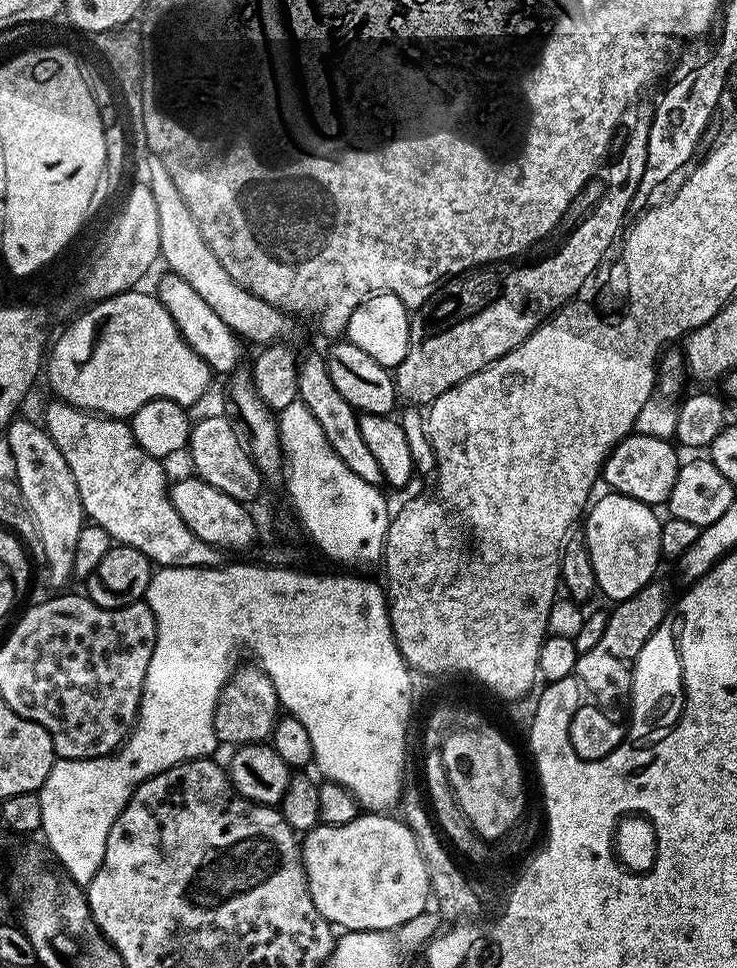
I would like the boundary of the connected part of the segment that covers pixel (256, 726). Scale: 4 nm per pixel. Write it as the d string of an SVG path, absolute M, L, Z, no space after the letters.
M241 667L224 686L216 703L212 726L221 745L263 744L271 737L278 719L278 701L270 678L259 667Z

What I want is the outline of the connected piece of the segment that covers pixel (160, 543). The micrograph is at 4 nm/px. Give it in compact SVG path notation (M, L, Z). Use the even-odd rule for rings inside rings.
M53 399L53 404L44 408L42 426L50 434L54 446L62 450L62 458L66 458L66 466L70 466L70 474L74 474L74 482L78 482L78 494L82 498L85 517L91 523L102 526L106 534L110 534L116 544L125 544L134 550L142 550L153 565L165 568L214 568L225 563L225 553L215 544L206 542L196 536L186 522L182 522L182 514L174 510L170 495L170 479L157 457L146 454L132 433L131 423L124 418L101 416L94 412L86 412L63 400Z

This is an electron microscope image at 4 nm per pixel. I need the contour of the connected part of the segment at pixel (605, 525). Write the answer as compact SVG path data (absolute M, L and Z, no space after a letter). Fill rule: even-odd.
M605 491L600 501L593 503L583 517L582 535L590 562L594 566L596 587L612 602L628 600L645 584L651 583L656 567L662 564L658 551L660 543L661 517L656 517L657 509L650 504L643 504L620 492Z

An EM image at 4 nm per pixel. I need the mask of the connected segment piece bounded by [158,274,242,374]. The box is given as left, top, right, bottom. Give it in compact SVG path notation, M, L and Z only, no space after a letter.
M164 274L160 280L158 295L162 306L166 306L170 318L174 318L174 326L178 326L178 330L190 346L190 350L194 350L194 354L198 354L198 358L202 358L208 363L213 373L228 372L227 374L232 374L241 367L240 347L242 347L242 341L240 337L230 330L230 326L226 326L226 322L222 322L222 318L218 318L218 314L214 314L211 306L206 306L206 301L191 288L190 282L182 282L182 278Z

